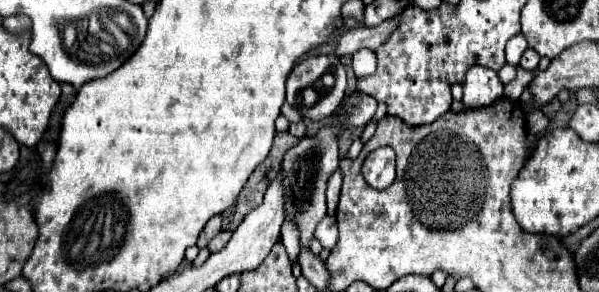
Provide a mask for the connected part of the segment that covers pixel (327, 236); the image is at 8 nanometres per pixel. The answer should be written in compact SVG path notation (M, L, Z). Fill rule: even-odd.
M326 216L326 218L322 220L322 224L318 224L318 228L316 228L316 238L320 240L320 244L322 244L324 250L330 252L330 250L334 248L336 240L338 240L338 228L336 228L334 216Z

